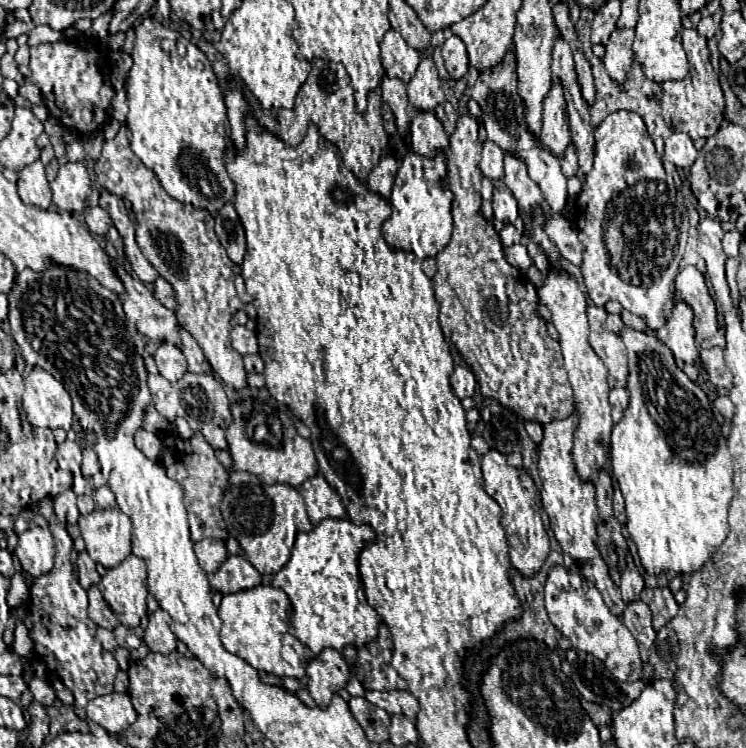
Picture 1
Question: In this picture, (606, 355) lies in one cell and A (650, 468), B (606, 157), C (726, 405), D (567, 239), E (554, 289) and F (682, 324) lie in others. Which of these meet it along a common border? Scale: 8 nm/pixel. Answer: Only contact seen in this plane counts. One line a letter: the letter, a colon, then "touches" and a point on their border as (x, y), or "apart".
A: touches (626, 359)
B: touches (596, 304)
C: apart
D: apart
E: touches (588, 336)
F: apart

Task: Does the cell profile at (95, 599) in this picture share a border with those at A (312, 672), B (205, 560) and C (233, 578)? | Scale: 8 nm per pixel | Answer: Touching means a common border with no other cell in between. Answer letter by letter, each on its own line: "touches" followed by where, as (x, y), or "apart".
A: apart
B: apart
C: apart

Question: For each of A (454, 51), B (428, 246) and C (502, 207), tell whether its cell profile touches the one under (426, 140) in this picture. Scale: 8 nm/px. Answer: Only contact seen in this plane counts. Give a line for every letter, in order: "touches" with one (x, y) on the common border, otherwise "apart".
A: apart
B: touches (425, 155)
C: apart

